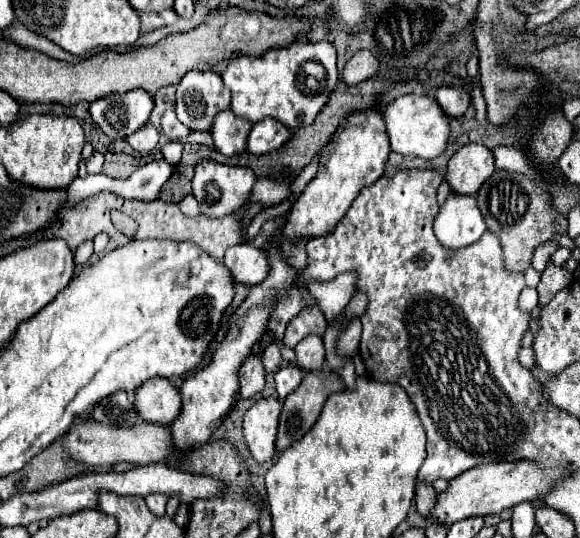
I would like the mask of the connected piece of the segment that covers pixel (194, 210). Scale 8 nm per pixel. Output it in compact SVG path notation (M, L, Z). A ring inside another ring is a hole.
M186 195L186 197L178 203L178 207L180 207L180 211L182 211L184 215L188 215L188 217L196 217L196 215L200 213L198 201L196 201L192 195Z

